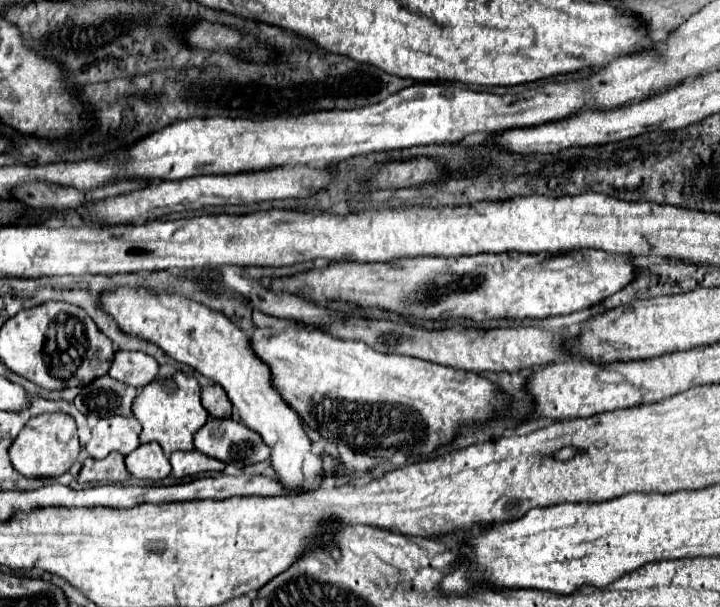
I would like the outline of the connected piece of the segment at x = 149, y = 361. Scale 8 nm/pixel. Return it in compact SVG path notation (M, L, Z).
M117 351L109 375L131 385L131 387L145 387L149 385L159 373L157 361L147 353L133 353L133 351Z

